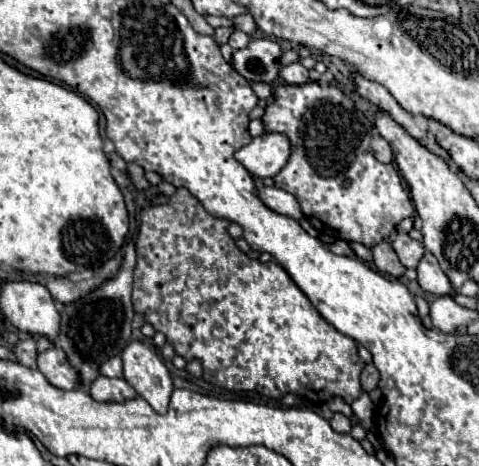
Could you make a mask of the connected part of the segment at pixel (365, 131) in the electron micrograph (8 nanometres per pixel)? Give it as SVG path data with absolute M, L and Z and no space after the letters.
M307 81L305 85L275 85L273 103L265 105L265 115L261 121L265 131L283 133L291 143L291 157L287 165L273 177L275 187L297 197L307 221L319 221L311 223L319 233L373 247L381 241L387 241L395 233L401 219L415 213L395 167L377 161L371 153L371 121L347 95L341 93L339 87L321 85L319 81Z

